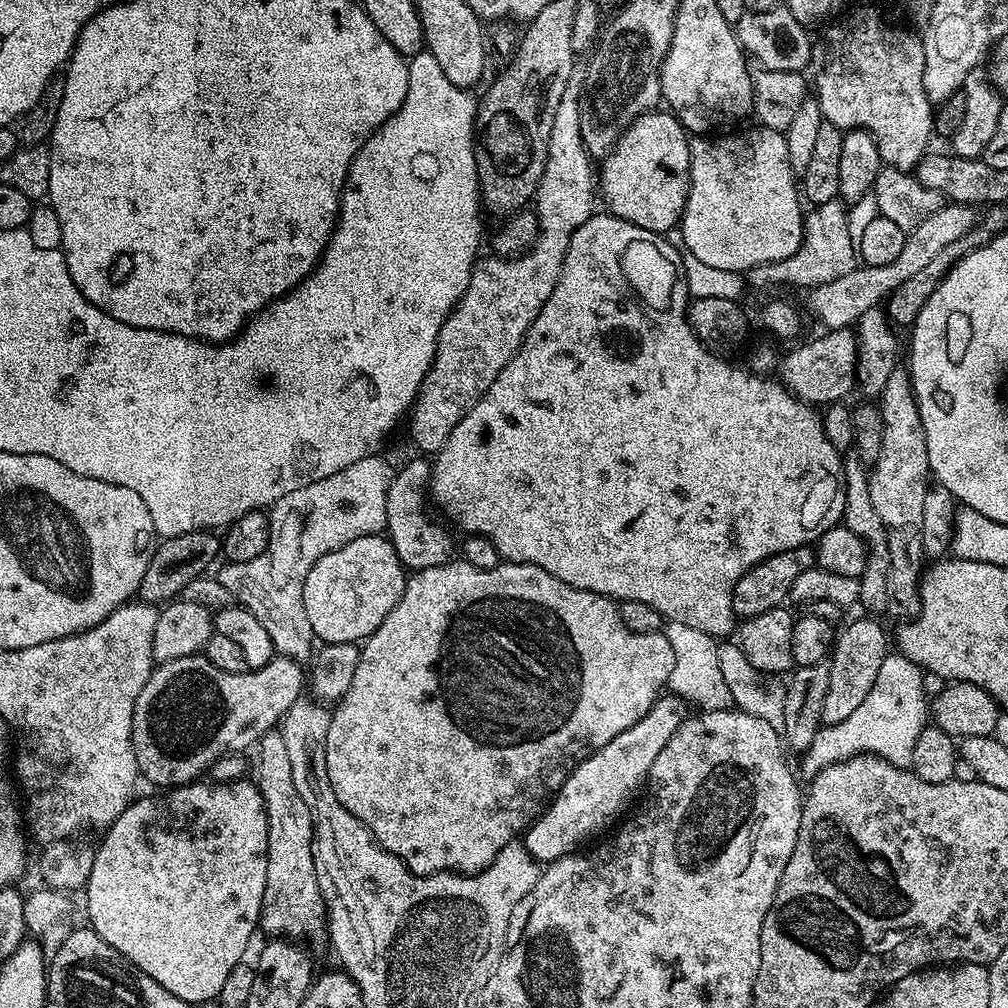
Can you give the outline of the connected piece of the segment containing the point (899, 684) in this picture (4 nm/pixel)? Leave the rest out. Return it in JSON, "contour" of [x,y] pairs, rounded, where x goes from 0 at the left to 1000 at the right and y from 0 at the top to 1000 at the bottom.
{"contour":[[[882,649],[875,657],[875,665],[871,665],[871,673],[867,673],[863,688],[859,688],[851,704],[835,716],[817,718],[812,728],[808,728],[808,736],[796,750],[802,768],[854,748],[874,750],[887,760],[901,762],[907,752],[907,736],[911,736],[911,728],[915,728],[923,714],[923,694],[920,689],[917,691],[917,674],[917,664],[903,653]]]}

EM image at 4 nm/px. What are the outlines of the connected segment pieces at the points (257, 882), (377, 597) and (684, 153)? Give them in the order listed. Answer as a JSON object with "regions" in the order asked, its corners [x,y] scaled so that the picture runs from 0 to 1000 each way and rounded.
{"regions":[[[[239,772],[236,774],[228,774],[225,776],[191,776],[189,778],[181,778],[170,784],[164,785],[159,790],[143,790],[132,793],[127,802],[115,813],[114,815],[107,820],[102,826],[103,834],[97,837],[95,841],[95,850],[93,851],[93,859],[89,863],[89,871],[85,878],[85,886],[87,885],[87,913],[86,916],[97,926],[99,930],[109,938],[113,938],[113,942],[117,942],[123,948],[124,953],[132,961],[140,960],[143,968],[153,970],[153,974],[157,974],[157,978],[165,978],[165,982],[169,982],[169,986],[173,986],[177,990],[181,990],[185,994],[204,994],[205,992],[214,992],[217,989],[221,976],[228,966],[228,962],[232,962],[232,958],[236,958],[242,951],[242,943],[246,940],[246,936],[250,933],[250,928],[255,928],[256,918],[258,915],[258,900],[260,899],[260,891],[264,883],[264,855],[266,854],[266,836],[264,835],[264,800],[260,796],[260,788],[258,783],[254,781],[249,773]]],[[[380,531],[355,533],[312,558],[304,571],[301,596],[314,636],[353,639],[368,631],[399,593],[403,563],[387,535]]],[[[648,109],[635,115],[633,118],[627,120],[627,124],[622,127],[619,132],[615,135],[615,139],[611,143],[611,146],[603,152],[602,155],[598,156],[596,165],[593,167],[593,190],[599,198],[603,201],[602,209],[608,214],[617,216],[621,220],[625,220],[629,224],[637,224],[637,228],[645,228],[646,230],[654,230],[656,232],[663,232],[663,229],[667,225],[669,227],[676,221],[678,216],[679,205],[682,203],[683,188],[684,188],[684,171],[686,169],[686,145],[684,143],[685,135],[681,130],[678,123],[671,118],[670,114],[663,109]]]]}

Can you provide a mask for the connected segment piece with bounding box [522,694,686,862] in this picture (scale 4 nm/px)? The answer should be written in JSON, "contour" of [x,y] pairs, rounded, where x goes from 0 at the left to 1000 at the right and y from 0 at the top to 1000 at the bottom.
{"contour":[[[670,688],[656,689],[651,699],[625,724],[601,736],[597,744],[581,752],[562,772],[551,794],[519,826],[518,835],[533,855],[547,855],[574,842],[582,829],[587,829],[606,810],[611,810],[627,794],[631,785],[640,781],[649,752],[657,740],[675,723],[681,713],[680,695]]]}

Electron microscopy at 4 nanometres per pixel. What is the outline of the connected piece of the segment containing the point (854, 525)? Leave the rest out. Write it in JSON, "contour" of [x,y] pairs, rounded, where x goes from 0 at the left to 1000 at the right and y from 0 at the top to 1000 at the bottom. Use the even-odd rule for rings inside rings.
{"contour":[[[849,450],[840,451],[837,455],[837,489],[839,498],[837,499],[836,523],[841,524],[855,534],[857,541],[861,544],[860,558],[856,569],[851,573],[853,576],[852,593],[854,604],[859,604],[863,609],[873,609],[880,599],[884,598],[885,592],[881,579],[883,563],[883,548],[881,547],[881,532],[879,524],[867,505],[865,495],[863,495],[862,469],[860,463],[855,459]]]}

